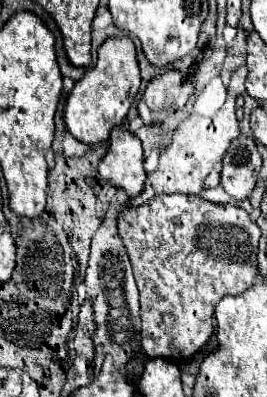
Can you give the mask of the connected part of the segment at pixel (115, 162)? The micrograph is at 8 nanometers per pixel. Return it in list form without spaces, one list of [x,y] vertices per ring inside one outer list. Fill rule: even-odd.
[[[123,126],[111,130],[109,152],[99,162],[99,174],[113,186],[123,188],[129,196],[141,194],[145,186],[141,140]]]

